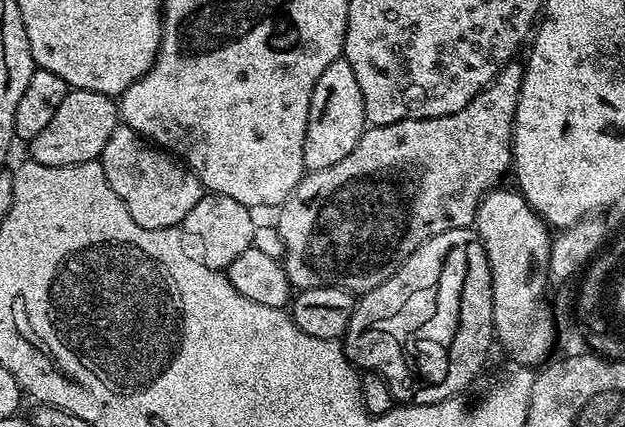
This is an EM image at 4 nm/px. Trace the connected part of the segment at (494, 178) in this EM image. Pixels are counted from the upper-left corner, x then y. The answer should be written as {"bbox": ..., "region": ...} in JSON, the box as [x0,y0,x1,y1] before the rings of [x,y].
{"bbox":[278,60,524,295],"region":[[[518,60],[510,61],[486,89],[453,115],[372,125],[364,129],[361,139],[357,139],[357,147],[341,163],[312,169],[304,175],[278,210],[283,269],[292,290],[332,285],[362,295],[385,283],[403,260],[430,237],[474,226],[479,202],[502,182],[499,180],[506,173],[508,176],[513,165],[511,143],[523,71],[524,66]]]}

